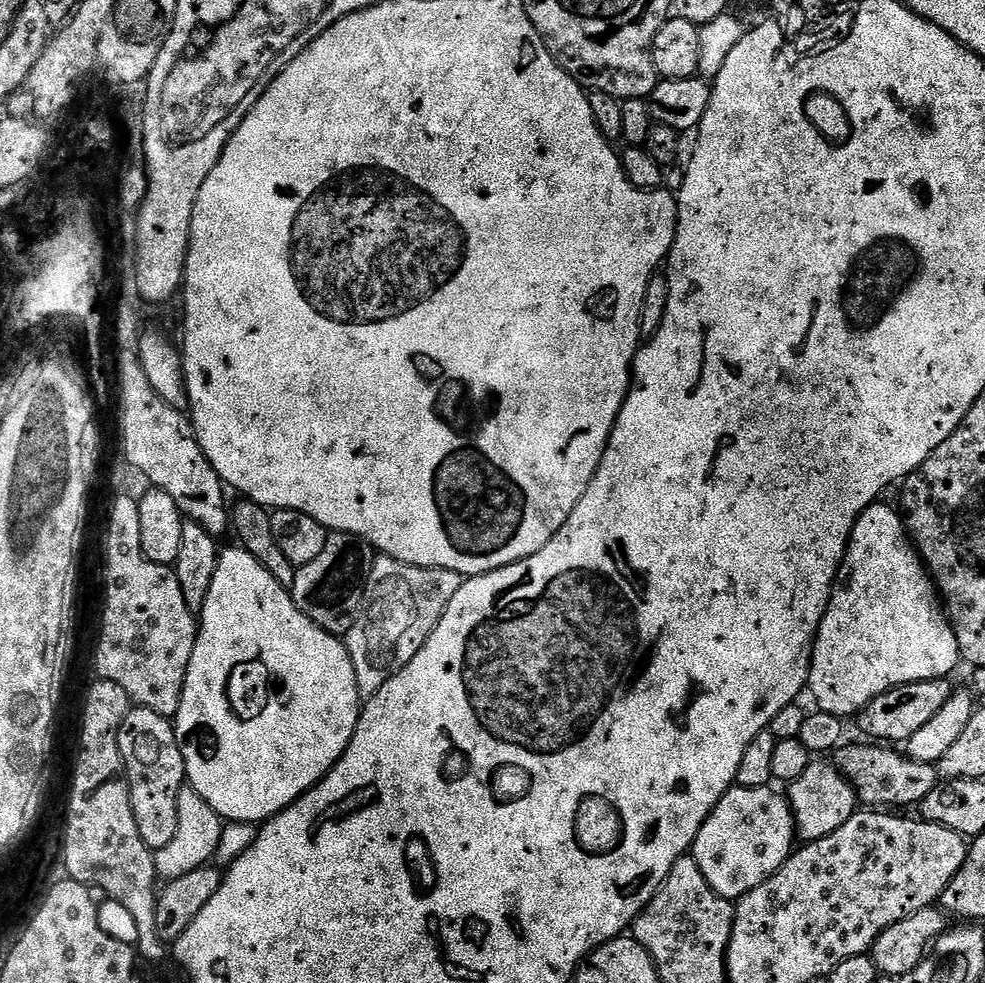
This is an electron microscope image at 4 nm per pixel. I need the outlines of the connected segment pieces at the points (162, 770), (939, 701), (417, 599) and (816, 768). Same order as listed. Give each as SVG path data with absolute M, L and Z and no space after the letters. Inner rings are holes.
M129 707L118 733L118 746L124 759L124 773L128 775L128 788L132 792L138 834L142 834L142 842L146 842L148 848L166 847L178 831L179 790L186 784L184 759L173 721L149 708Z
M945 678L899 684L897 688L886 690L886 694L878 694L865 705L855 717L854 723L868 735L865 737L869 741L903 745L921 726L926 726L926 722L930 722L930 718L934 718L934 714L938 714L942 706L946 706L954 691L952 682L951 679Z
M377 555L368 581L360 611L346 637L350 662L354 662L354 678L358 678L361 697L367 698L382 690L394 674L403 670L422 650L426 638L438 626L450 598L458 594L465 577L445 568L419 568L403 564L392 556Z
M809 763L808 768L802 770L802 778L792 781L786 788L786 799L792 808L794 828L799 839L804 842L834 834L834 830L843 826L858 810L858 801L852 785L839 768L828 764Z

